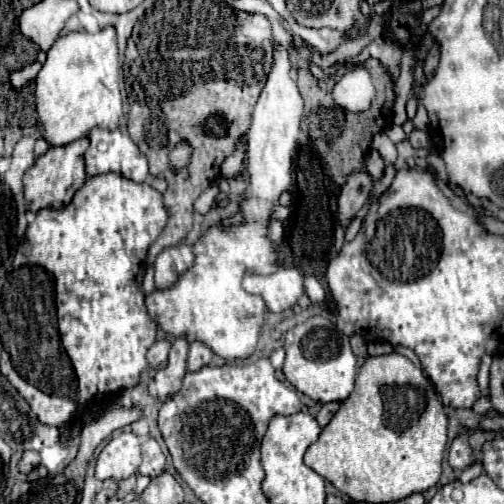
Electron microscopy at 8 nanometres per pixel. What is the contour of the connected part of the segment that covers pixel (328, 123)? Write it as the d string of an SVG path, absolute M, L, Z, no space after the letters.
M369 59L367 63L373 81L375 81L375 89L377 95L369 107L369 111L365 113L349 113L343 111L345 115L345 123L341 127L341 133L337 135L337 105L333 103L331 95L325 95L325 87L319 85L319 79L315 79L307 69L299 69L299 91L303 95L305 101L305 115L303 121L309 129L309 137L317 149L317 153L323 157L323 161L327 163L327 167L331 169L331 177L337 185L343 185L347 181L347 177L355 171L365 171L363 169L363 151L367 151L371 147L371 135L375 131L385 131L391 125L391 107L393 107L393 81L391 75L387 73L387 69L377 61L377 59Z

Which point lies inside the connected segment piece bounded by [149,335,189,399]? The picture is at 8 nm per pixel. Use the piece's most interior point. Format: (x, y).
(166, 382)

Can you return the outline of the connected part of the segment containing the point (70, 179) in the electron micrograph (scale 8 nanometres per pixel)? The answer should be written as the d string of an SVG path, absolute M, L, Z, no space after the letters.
M81 137L69 145L61 145L61 147L49 147L47 153L43 153L41 157L37 157L35 165L25 173L23 177L23 187L25 187L25 199L27 205L33 213L37 213L43 207L51 207L51 209L61 209L65 207L73 195L77 193L79 187L83 187L87 173L85 173L85 161L83 155L89 147L89 139Z

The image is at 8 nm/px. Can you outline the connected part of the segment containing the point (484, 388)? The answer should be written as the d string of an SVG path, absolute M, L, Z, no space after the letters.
M485 355L481 359L480 369L477 375L477 381L482 395L489 397L489 371L492 364L492 356Z

